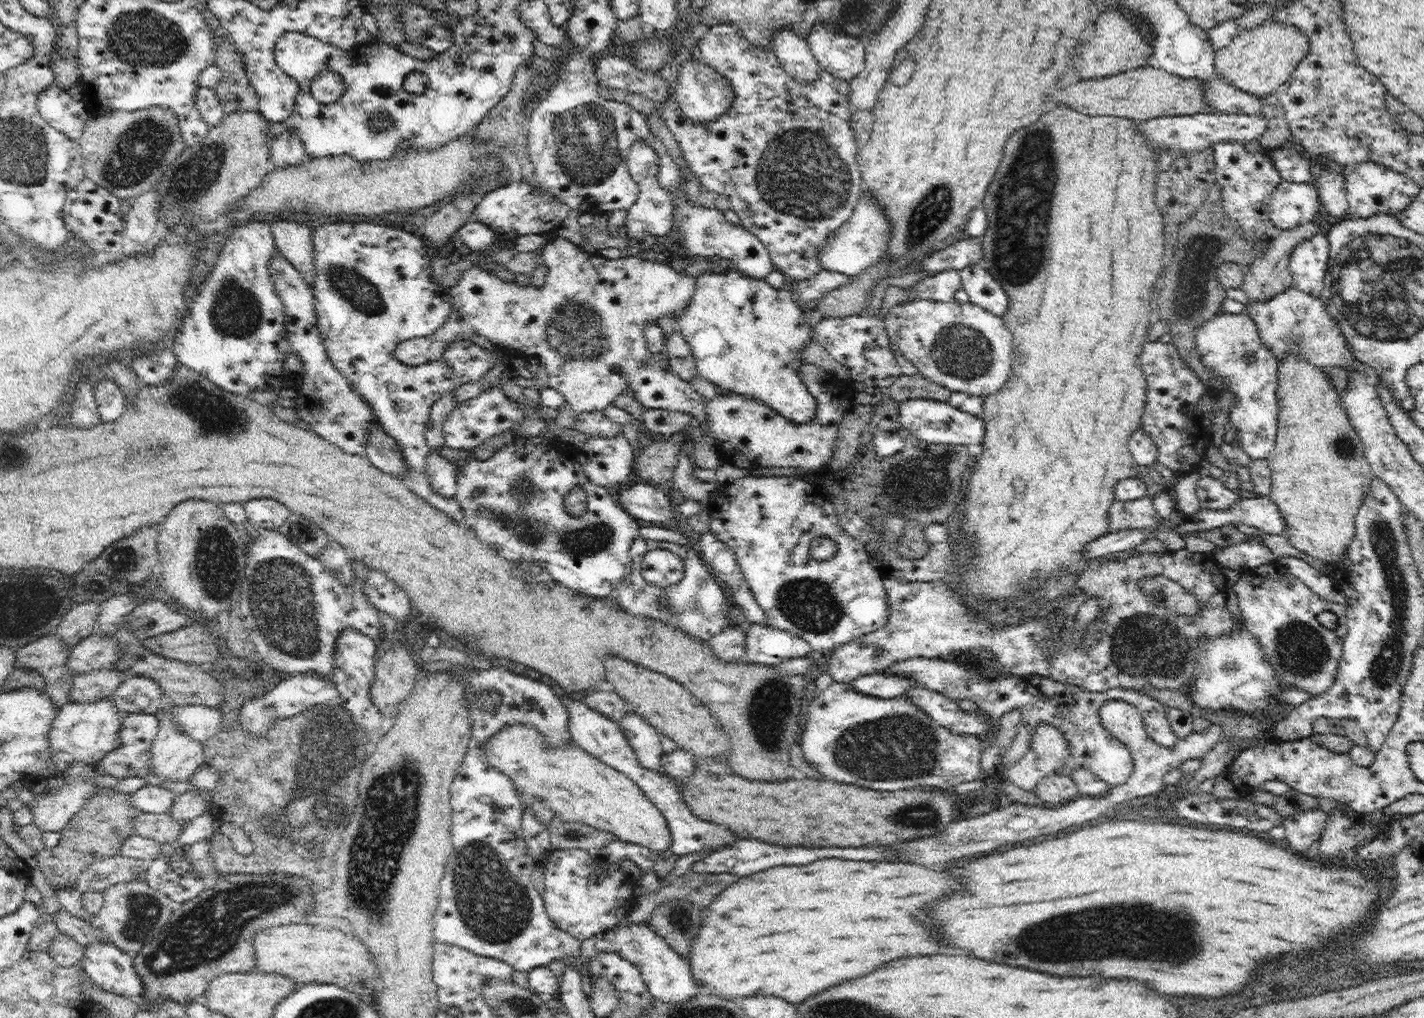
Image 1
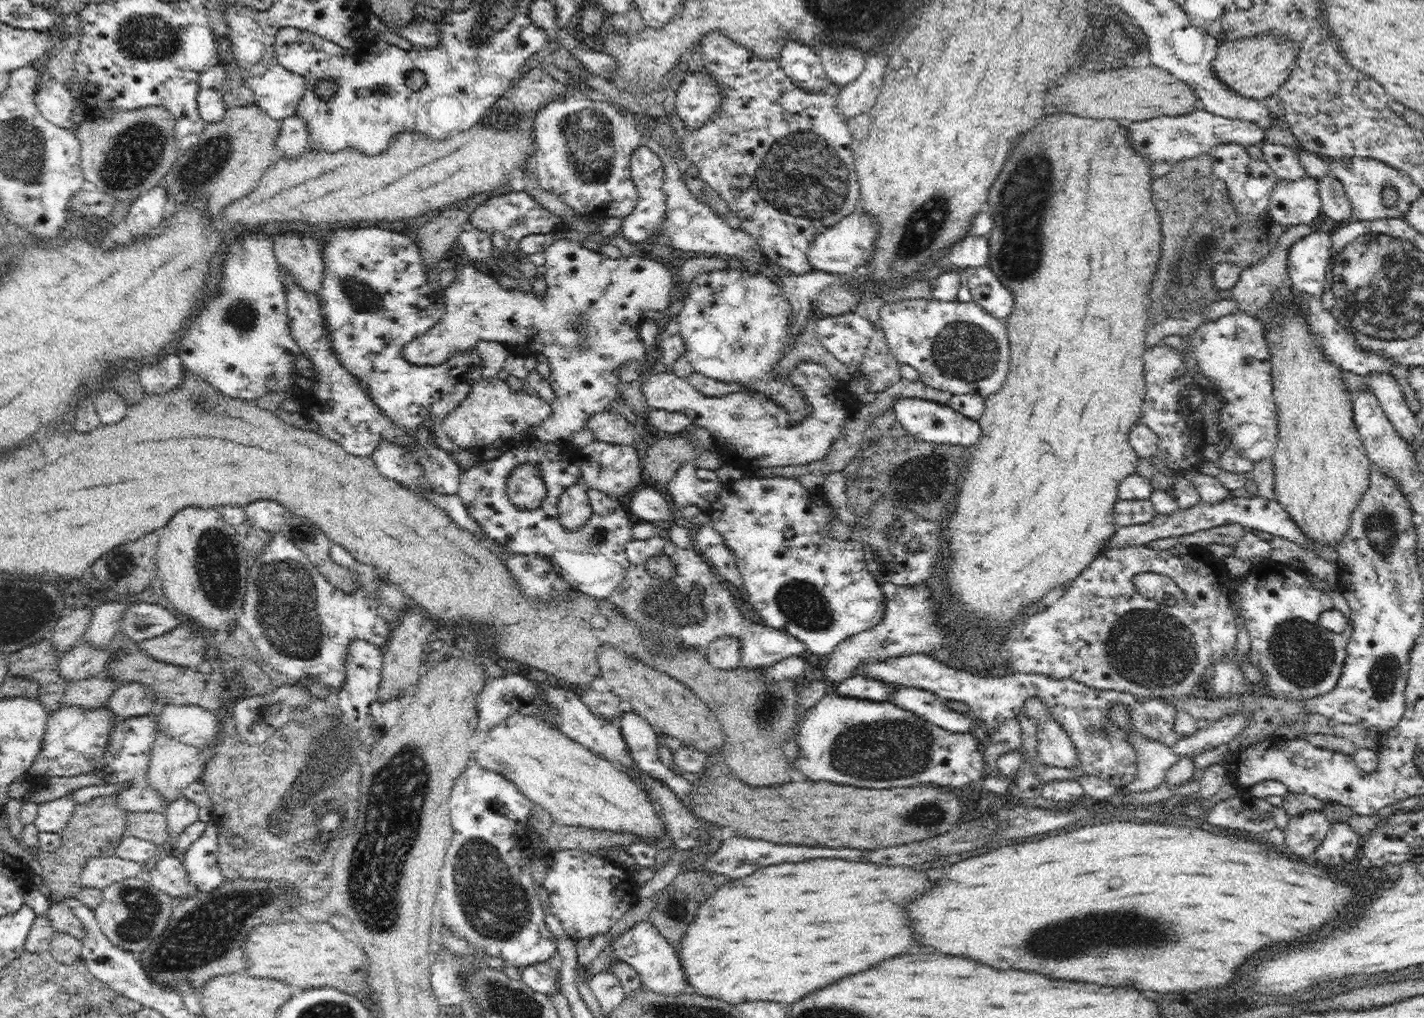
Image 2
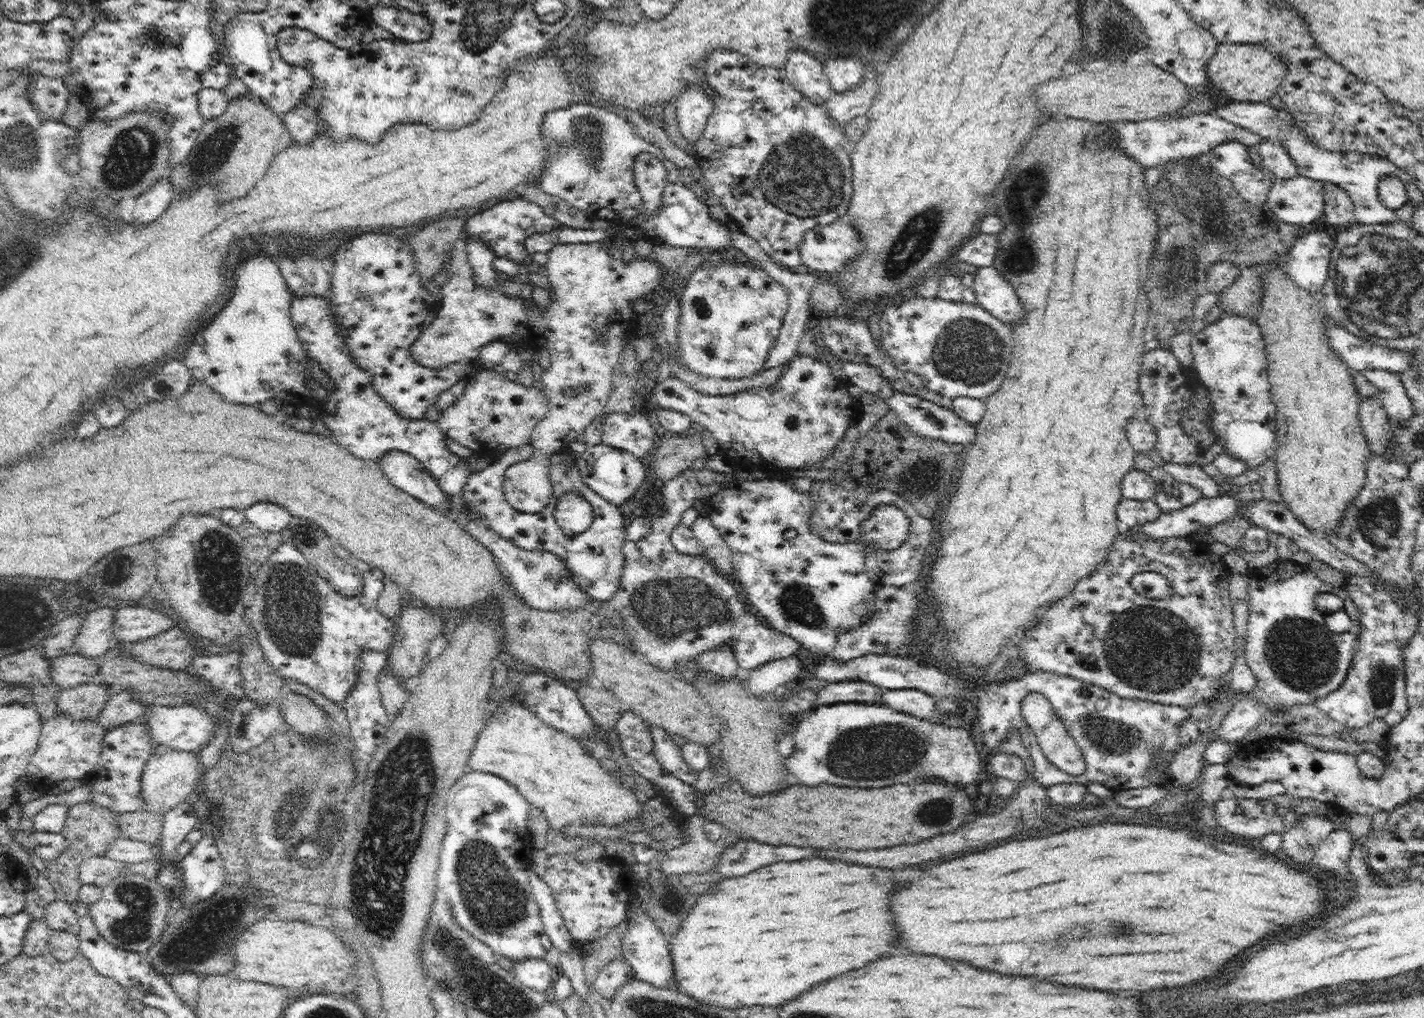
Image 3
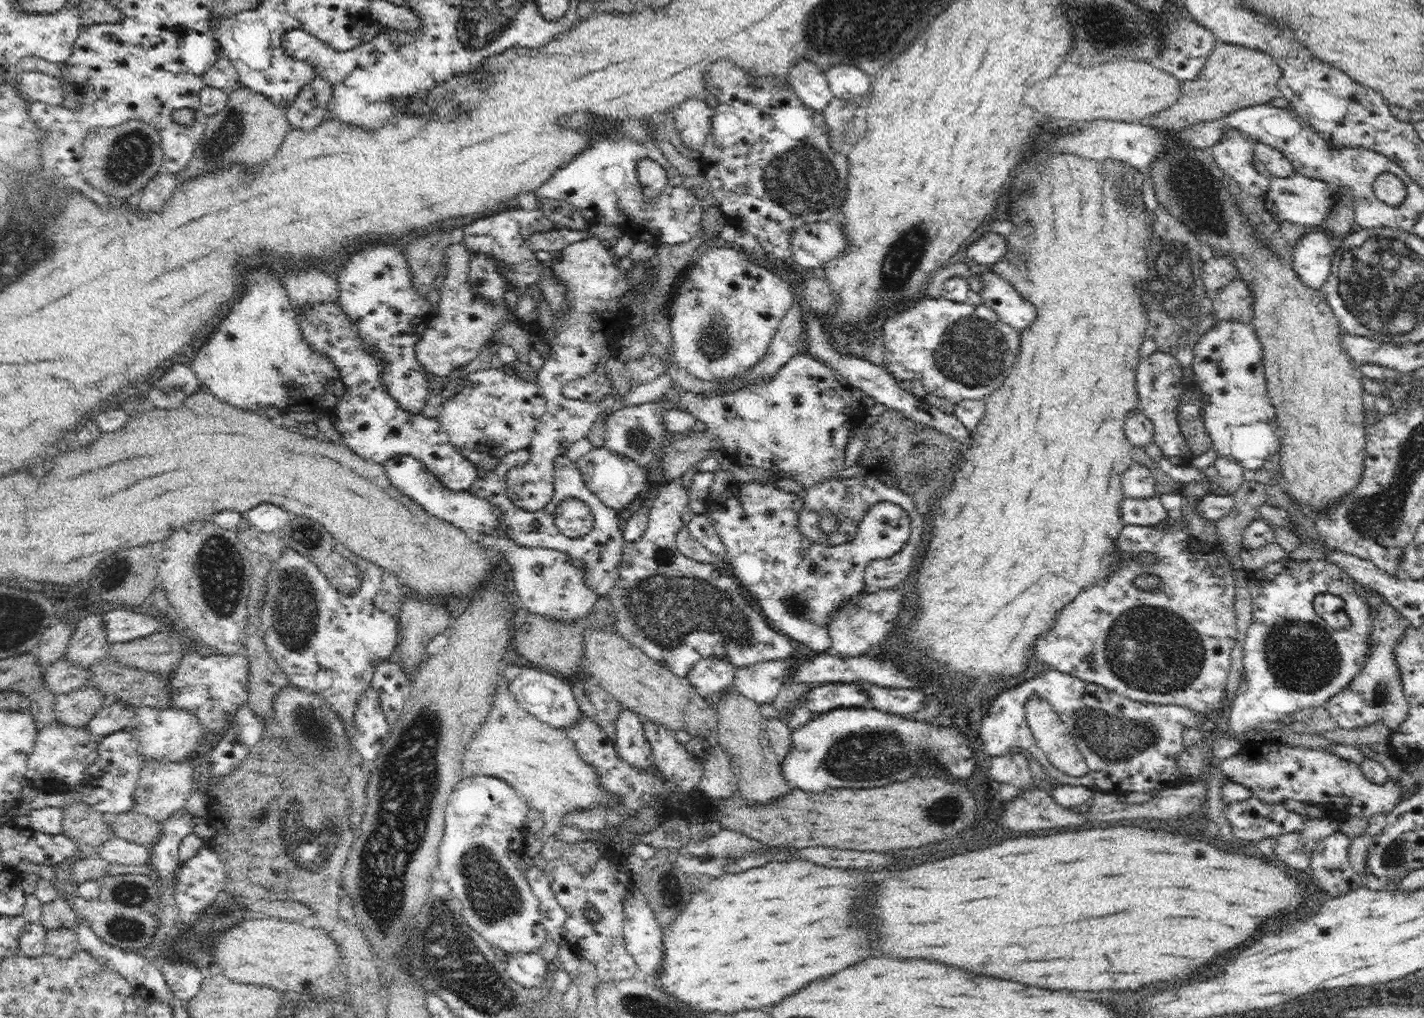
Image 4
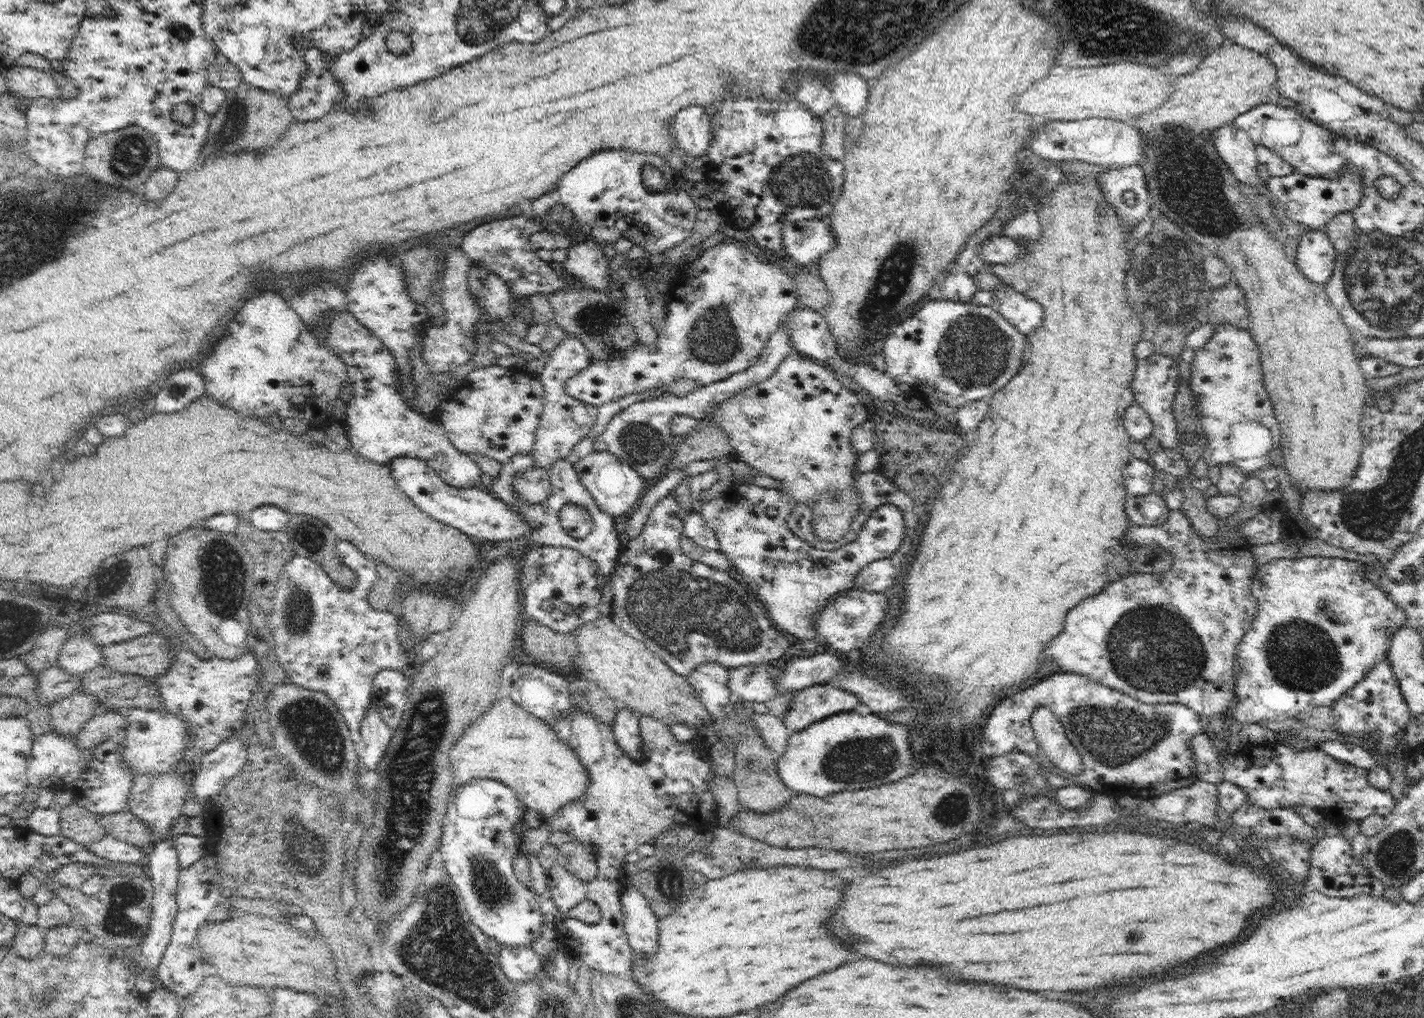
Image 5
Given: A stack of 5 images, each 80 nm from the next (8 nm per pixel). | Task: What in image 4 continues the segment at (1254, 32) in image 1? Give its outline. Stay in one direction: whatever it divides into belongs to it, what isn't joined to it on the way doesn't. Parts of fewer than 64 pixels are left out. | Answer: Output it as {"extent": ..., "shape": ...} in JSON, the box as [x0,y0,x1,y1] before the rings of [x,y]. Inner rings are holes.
{"extent":[1145,43,1282,132],"shape":[[[1218,43],[1212,49],[1200,74],[1191,81],[1181,81],[1182,94],[1172,106],[1166,107],[1145,121],[1161,132],[1180,132],[1186,126],[1194,126],[1206,120],[1222,120],[1234,110],[1269,104],[1280,95],[1278,83],[1282,69],[1265,52],[1232,43]]]}

